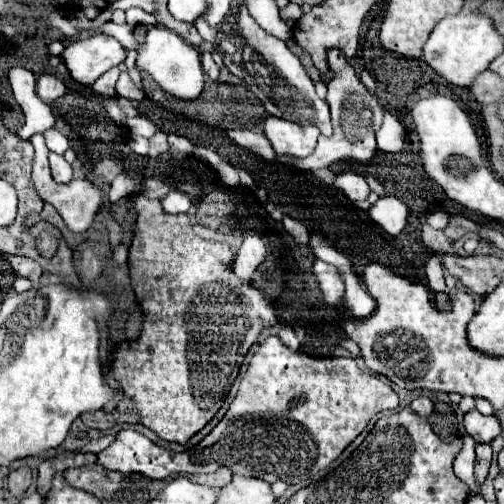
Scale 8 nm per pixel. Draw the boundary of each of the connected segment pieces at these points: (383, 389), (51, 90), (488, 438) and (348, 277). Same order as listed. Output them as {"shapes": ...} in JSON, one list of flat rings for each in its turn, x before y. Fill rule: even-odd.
{"shapes":[[[267,336,253,354,249,368,239,384,239,392,225,412,223,420,189,452,173,454,167,448,153,444,147,436,135,430,121,430,109,448,97,454,97,462,107,470,139,472,153,480,163,480,169,474,209,474,227,466,233,474,255,476,269,484,283,480,285,484,303,484,323,468,327,468,339,454,365,430,369,420,385,410,395,410,399,398,373,372,363,370,353,358,313,358,305,352,287,348,279,336]],[[43,74,37,82,37,94,41,96,43,102,53,104,57,98,61,98,65,94,65,84,51,74]],[[471,410,465,414,463,426,477,444,491,444,501,434,499,420,495,416,483,416,477,410]],[[337,268,345,282,345,312,351,318,367,318,375,310,375,300,365,292,361,280,349,268]]]}

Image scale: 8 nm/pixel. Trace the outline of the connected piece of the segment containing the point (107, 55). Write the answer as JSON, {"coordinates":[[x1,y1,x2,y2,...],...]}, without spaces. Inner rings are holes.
{"coordinates":[[95,34,91,38,67,44,61,58,75,82,91,86,101,74,125,60,125,48,113,36]]}

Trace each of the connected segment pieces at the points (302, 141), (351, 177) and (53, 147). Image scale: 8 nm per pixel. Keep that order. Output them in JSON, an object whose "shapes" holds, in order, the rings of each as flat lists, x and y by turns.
{"shapes":[[[265,116,263,126,265,126,265,136,269,138,277,154,303,158,311,154,317,144,319,128,315,126,299,126,295,122,277,116]],[[345,171,335,176,333,186,343,192,349,200,367,200,367,194,371,192,367,188,364,177,353,171]],[[49,128,43,136,45,136,45,144,47,144,47,148,49,148,51,152,55,152,55,154,65,154,65,150,69,148,67,138,65,138,61,132,53,130,53,128]]]}

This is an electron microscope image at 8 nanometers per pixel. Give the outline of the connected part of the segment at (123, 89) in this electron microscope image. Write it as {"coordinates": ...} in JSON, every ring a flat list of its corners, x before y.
{"coordinates":[[121,72,116,83,116,93,128,100,143,100,145,98,145,94,133,84,133,80,127,72]]}

